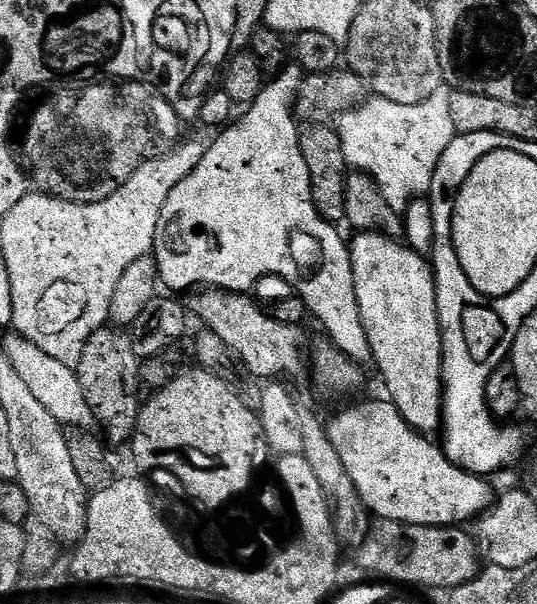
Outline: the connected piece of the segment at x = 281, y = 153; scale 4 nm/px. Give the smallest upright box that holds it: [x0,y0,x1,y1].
[160,63,373,367]

